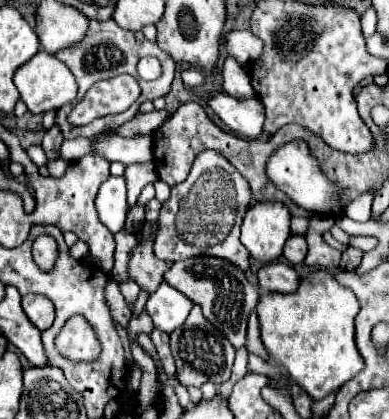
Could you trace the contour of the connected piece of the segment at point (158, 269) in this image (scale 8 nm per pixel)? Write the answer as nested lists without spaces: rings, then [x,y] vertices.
[[[154,221],[152,233],[146,239],[142,239],[142,235],[136,233],[138,245],[132,249],[130,261],[128,261],[128,277],[132,281],[136,281],[138,287],[146,293],[154,293],[154,289],[164,281],[166,269],[170,267],[166,261],[156,259],[152,255],[152,245],[158,235],[158,229],[160,229],[160,225],[158,225],[158,221]]]

